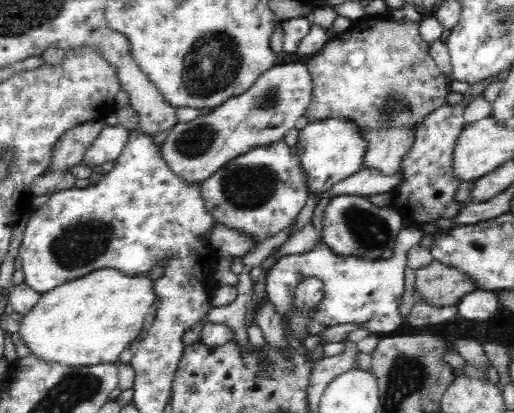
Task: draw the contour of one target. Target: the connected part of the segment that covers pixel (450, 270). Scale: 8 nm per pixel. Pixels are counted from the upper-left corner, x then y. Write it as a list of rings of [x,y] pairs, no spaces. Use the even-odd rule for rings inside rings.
[[[436,261],[414,270],[413,274],[416,301],[427,303],[431,307],[456,306],[459,299],[473,292],[477,285],[463,271]]]

